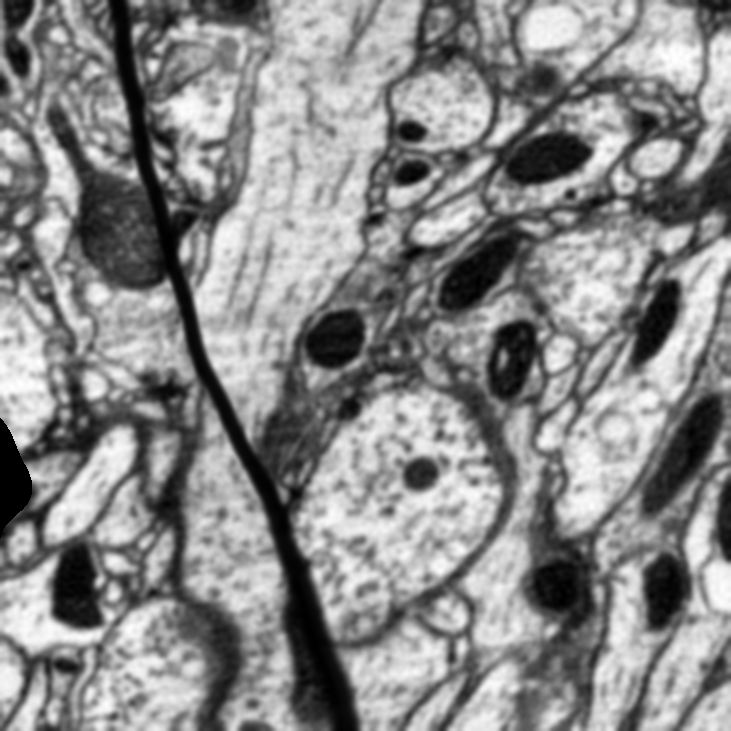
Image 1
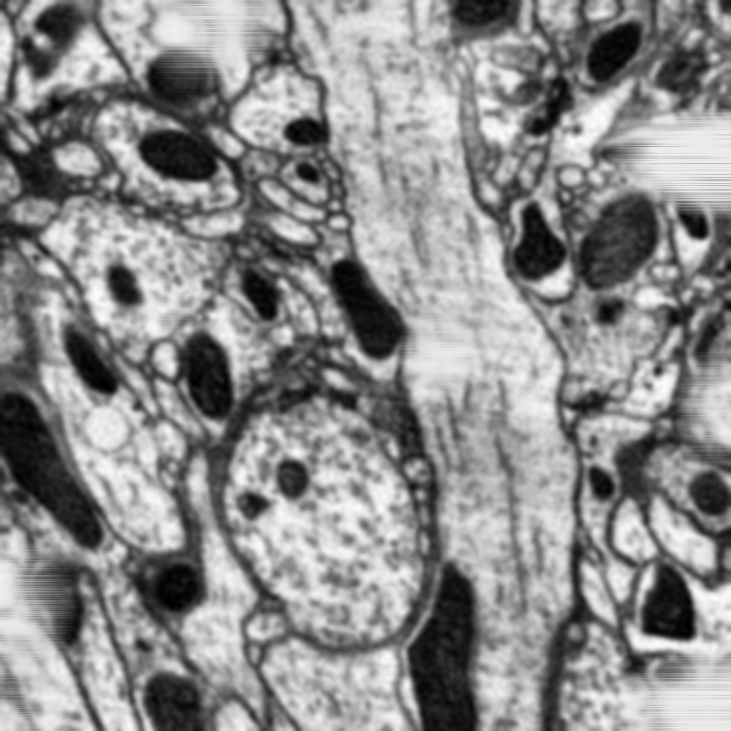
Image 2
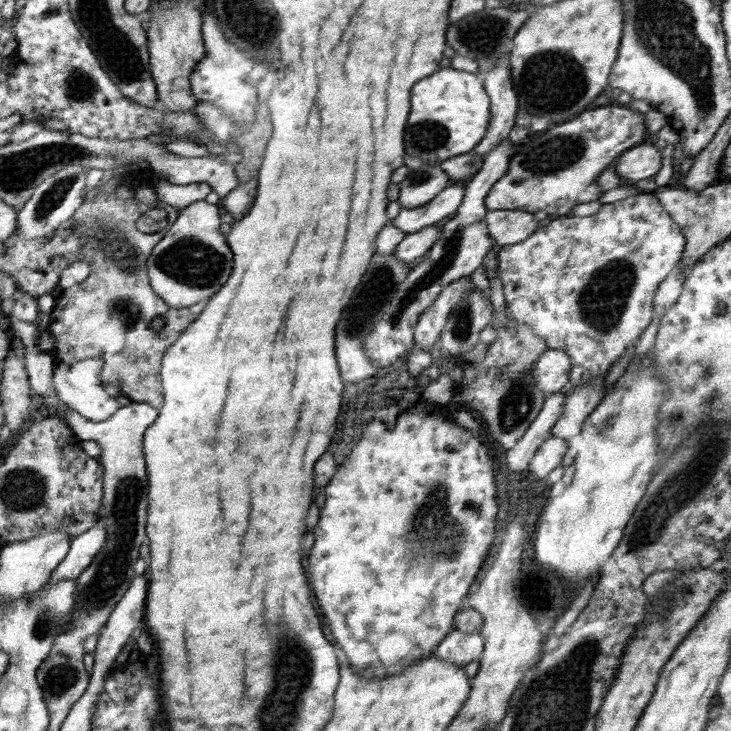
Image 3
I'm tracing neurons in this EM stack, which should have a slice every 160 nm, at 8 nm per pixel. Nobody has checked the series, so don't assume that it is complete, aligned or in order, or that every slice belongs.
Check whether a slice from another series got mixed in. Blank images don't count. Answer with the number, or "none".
none

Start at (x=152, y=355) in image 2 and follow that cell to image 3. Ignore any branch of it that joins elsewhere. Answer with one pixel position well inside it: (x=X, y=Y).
(x=550, y=373)

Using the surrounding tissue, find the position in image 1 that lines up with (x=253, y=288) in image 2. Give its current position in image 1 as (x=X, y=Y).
(x=461, y=293)

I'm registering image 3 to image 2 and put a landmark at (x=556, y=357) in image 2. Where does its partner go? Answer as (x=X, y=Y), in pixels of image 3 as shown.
(x=174, y=357)

